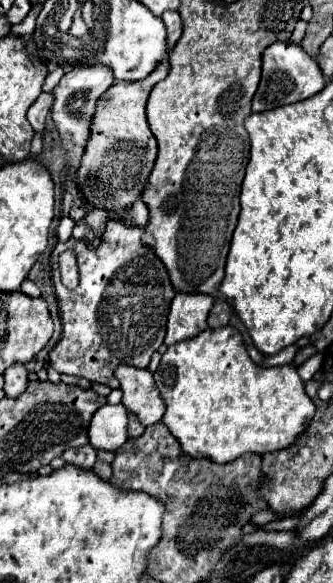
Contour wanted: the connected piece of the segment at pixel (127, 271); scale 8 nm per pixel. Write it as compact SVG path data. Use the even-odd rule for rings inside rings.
M111 220L107 222L103 240L97 248L89 248L83 240L75 238L57 242L53 248L51 278L59 300L63 334L49 352L49 364L59 374L75 374L115 388L115 384L111 384L111 374L117 364L147 368L151 354L163 344L167 312L175 288L165 264L153 248L143 244L143 234L145 226ZM69 248L77 252L79 264L79 286L75 290L65 288L59 274L59 254Z

